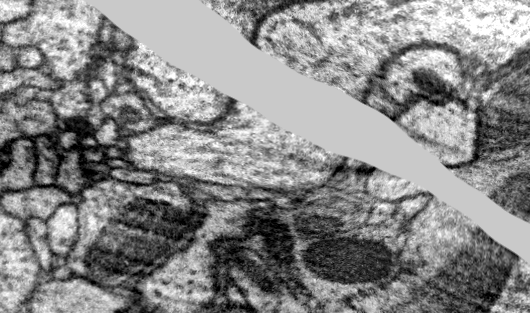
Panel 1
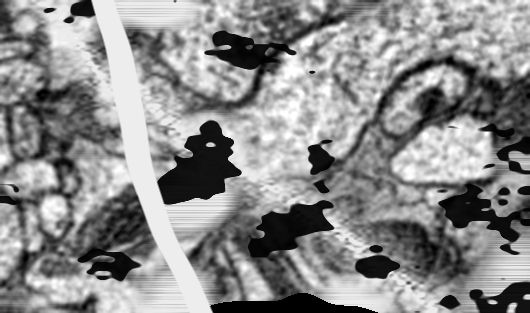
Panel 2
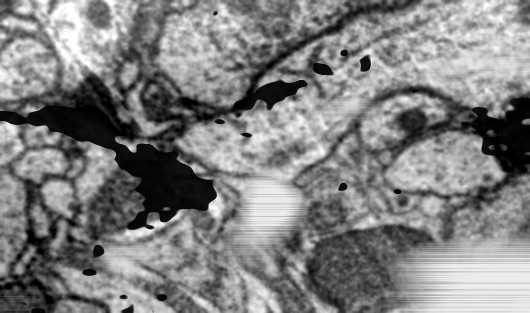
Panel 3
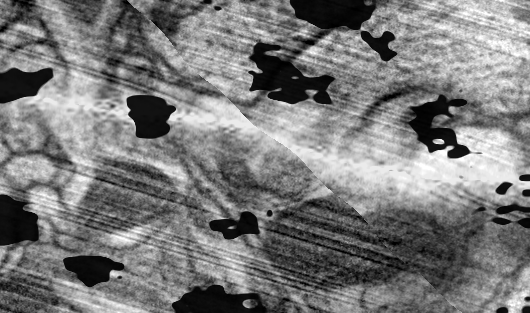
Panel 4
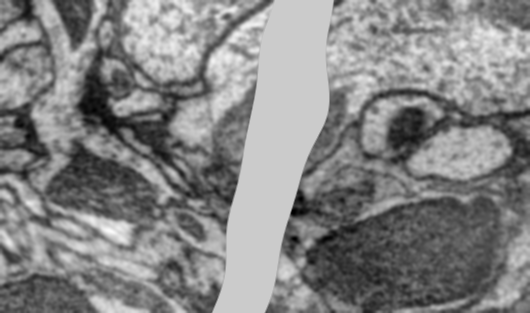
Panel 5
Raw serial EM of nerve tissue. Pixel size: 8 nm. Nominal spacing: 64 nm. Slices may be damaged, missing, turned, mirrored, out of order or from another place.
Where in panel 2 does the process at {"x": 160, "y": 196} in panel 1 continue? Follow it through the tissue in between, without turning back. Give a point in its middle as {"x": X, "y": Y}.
{"x": 122, "y": 210}

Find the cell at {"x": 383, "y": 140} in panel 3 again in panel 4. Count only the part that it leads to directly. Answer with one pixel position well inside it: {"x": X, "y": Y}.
{"x": 392, "y": 125}

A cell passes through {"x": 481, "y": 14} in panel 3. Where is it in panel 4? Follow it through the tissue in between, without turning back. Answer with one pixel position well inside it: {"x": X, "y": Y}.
{"x": 502, "y": 49}

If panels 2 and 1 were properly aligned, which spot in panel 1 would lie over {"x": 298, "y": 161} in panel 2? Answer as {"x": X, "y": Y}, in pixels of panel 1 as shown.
{"x": 265, "y": 177}

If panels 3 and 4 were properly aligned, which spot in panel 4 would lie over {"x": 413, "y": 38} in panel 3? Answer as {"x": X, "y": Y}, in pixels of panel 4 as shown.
{"x": 428, "y": 32}

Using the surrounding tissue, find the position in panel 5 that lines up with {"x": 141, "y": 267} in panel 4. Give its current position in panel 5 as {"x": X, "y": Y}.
{"x": 149, "y": 272}

